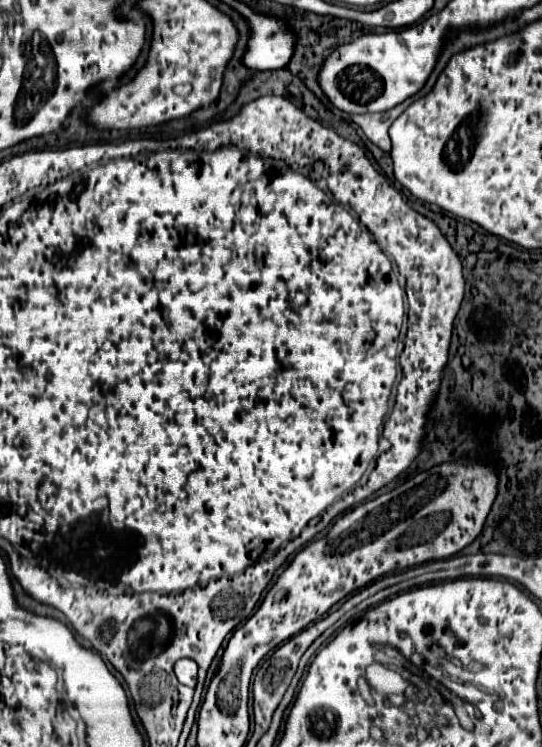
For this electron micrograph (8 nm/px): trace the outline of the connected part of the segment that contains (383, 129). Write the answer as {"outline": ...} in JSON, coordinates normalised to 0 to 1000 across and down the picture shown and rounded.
{"outline":[[[758,133],[744,135],[740,141],[732,141],[729,146],[721,149],[710,149],[710,151],[685,151],[685,154],[651,154],[651,165],[659,165],[670,178],[677,181],[677,186],[685,186],[696,197],[703,197],[707,202],[718,202],[721,199],[721,186],[718,186],[718,167],[732,159],[736,151],[744,151],[751,146],[751,141],[758,138]]]}

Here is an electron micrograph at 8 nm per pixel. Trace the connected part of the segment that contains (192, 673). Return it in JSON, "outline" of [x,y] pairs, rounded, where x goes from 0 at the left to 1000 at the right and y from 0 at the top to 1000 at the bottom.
{"outline":[[[330,882],[323,888],[323,904],[327,904],[330,914],[360,922],[360,914],[363,914],[363,888],[356,882]]]}

